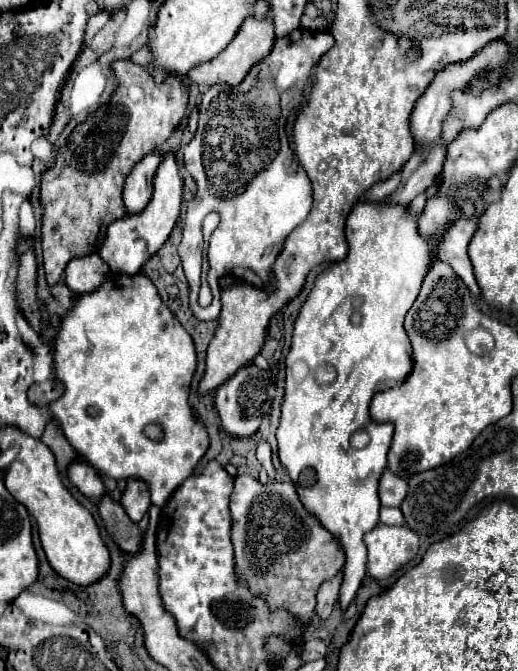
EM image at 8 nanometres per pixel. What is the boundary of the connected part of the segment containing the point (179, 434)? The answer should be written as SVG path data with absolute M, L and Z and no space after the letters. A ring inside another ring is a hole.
M143 273L109 275L99 289L77 297L59 325L53 343L53 373L63 385L63 395L53 401L49 409L83 461L115 481L129 477L147 481L153 505L163 507L181 481L191 475L209 447L207 431L199 421L195 421L187 401L193 371L193 339L165 307L151 279ZM151 423L163 429L163 437L157 441L145 435L145 427Z

